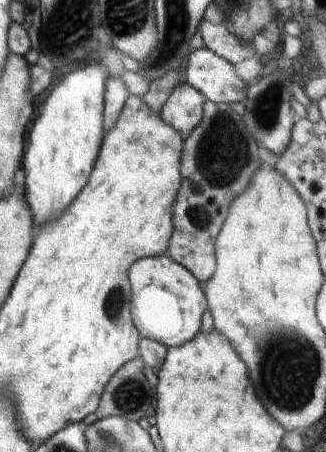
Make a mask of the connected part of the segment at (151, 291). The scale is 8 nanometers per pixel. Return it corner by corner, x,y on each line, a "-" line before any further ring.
170,256
146,257
131,265
128,277
131,279
131,315
141,338
153,339
169,348
183,346
196,337
208,299
188,268
181,267

